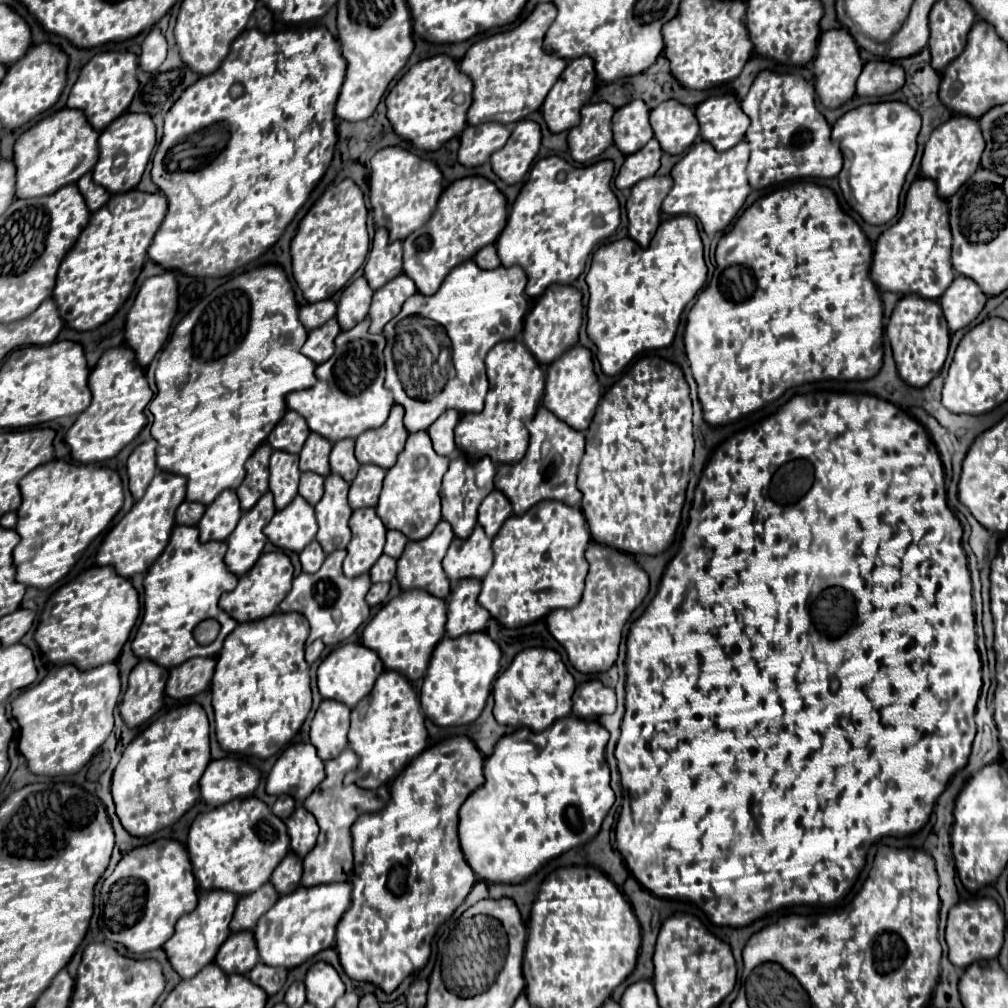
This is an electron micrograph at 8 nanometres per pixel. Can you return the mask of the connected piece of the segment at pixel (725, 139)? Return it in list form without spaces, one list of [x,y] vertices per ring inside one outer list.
[[[736,95],[710,97],[696,107],[700,135],[716,151],[728,151],[744,139],[750,119],[740,109]]]

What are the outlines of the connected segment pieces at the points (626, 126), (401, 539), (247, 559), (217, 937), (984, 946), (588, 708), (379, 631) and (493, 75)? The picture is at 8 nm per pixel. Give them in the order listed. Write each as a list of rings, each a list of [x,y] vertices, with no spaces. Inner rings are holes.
[[[636,99],[620,109],[616,109],[612,117],[612,131],[614,131],[614,145],[624,153],[630,155],[644,147],[654,135],[648,123],[650,109],[642,99]]]
[[[388,531],[384,553],[386,553],[386,555],[390,555],[390,557],[394,557],[394,559],[398,559],[398,557],[402,555],[402,551],[404,551],[406,543],[408,543],[408,539],[406,539],[400,531]]]
[[[270,491],[264,493],[252,509],[242,513],[242,519],[238,521],[232,535],[228,537],[226,565],[232,573],[244,575],[254,567],[266,543],[266,535],[262,533],[262,529],[268,525],[274,513],[276,509]]]
[[[202,891],[200,899],[198,899],[198,907],[184,915],[178,923],[176,923],[176,933],[164,943],[164,951],[168,955],[170,965],[174,967],[174,971],[182,977],[182,979],[190,979],[194,977],[202,967],[206,967],[208,963],[214,961],[216,951],[220,949],[220,945],[228,939],[230,935],[230,919],[234,915],[236,909],[236,895],[232,895],[230,891]]]
[[[990,897],[960,901],[948,913],[946,925],[946,943],[948,957],[956,967],[968,967],[980,959],[994,959],[1002,949],[1007,922],[1004,913],[1000,911],[998,903]]]
[[[600,681],[580,683],[572,697],[572,715],[580,719],[596,719],[616,711],[616,695],[610,687],[604,687]]]
[[[422,589],[402,591],[392,601],[388,601],[364,627],[362,643],[380,655],[386,669],[400,671],[400,675],[404,675],[408,681],[416,681],[424,677],[430,655],[444,635],[444,625],[446,603],[442,599],[436,599]]]
[[[538,3],[536,9],[512,31],[500,31],[486,39],[474,43],[464,59],[460,61],[462,73],[466,73],[474,83],[472,105],[468,109],[468,125],[480,123],[518,123],[530,113],[538,111],[544,103],[544,95],[552,89],[552,83],[560,77],[566,61],[548,55],[542,49],[542,39],[552,21],[556,19],[554,3]]]

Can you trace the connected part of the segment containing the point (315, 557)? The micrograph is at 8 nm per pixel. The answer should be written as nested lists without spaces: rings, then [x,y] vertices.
[[[312,541],[302,553],[300,553],[300,561],[302,561],[302,571],[304,573],[316,573],[322,563],[326,559],[326,553],[322,551],[320,543],[318,541]]]

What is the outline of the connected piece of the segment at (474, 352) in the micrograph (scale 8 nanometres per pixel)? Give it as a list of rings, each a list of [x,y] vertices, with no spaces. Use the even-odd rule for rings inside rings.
[[[466,261],[448,273],[442,287],[434,295],[426,297],[416,293],[410,299],[406,299],[398,319],[404,319],[408,315],[422,315],[446,327],[446,333],[452,341],[452,361],[456,369],[456,377],[450,379],[442,389],[442,393],[436,395],[432,401],[410,399],[404,393],[394,369],[386,375],[386,387],[392,391],[394,401],[406,409],[404,427],[410,433],[426,431],[448,409],[456,409],[460,413],[480,413],[484,409],[484,397],[488,393],[484,359],[486,353],[496,343],[514,339],[522,331],[524,315],[528,309],[524,287],[526,287],[526,273],[518,265],[514,267],[500,265],[498,269],[486,271],[480,269],[474,261]]]

